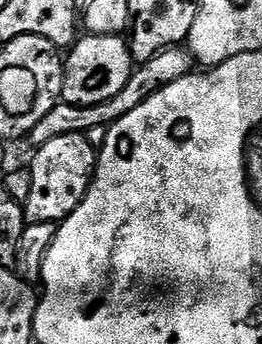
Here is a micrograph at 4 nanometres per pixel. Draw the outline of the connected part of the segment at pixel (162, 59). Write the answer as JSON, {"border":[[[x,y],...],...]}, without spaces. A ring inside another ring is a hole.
{"border":[[[180,44],[161,50],[153,59],[147,60],[146,63],[138,65],[134,69],[123,92],[119,92],[119,96],[111,96],[111,100],[107,100],[103,104],[91,104],[90,106],[76,106],[64,100],[58,102],[55,108],[51,108],[51,112],[47,112],[47,116],[43,116],[43,120],[39,120],[39,124],[35,124],[35,128],[27,135],[27,142],[30,142],[30,147],[36,148],[47,144],[47,140],[55,140],[55,136],[88,135],[89,130],[99,129],[98,131],[100,131],[102,128],[108,128],[123,116],[127,116],[127,112],[139,108],[139,104],[143,104],[143,100],[147,100],[167,84],[194,73],[194,70],[195,59],[184,45]]]}

